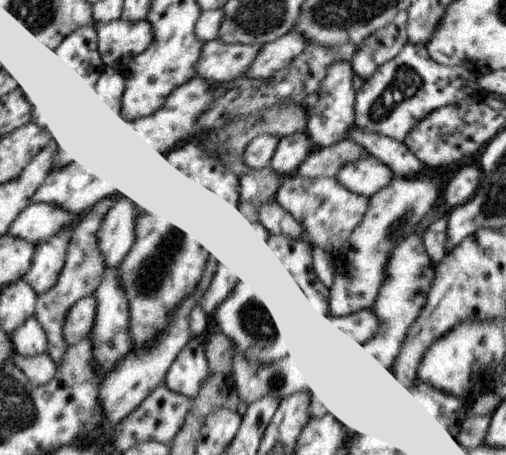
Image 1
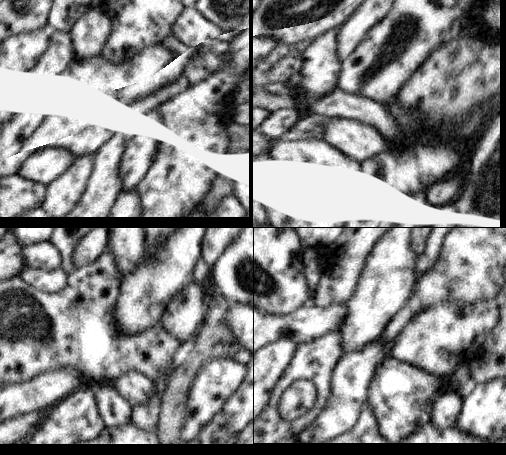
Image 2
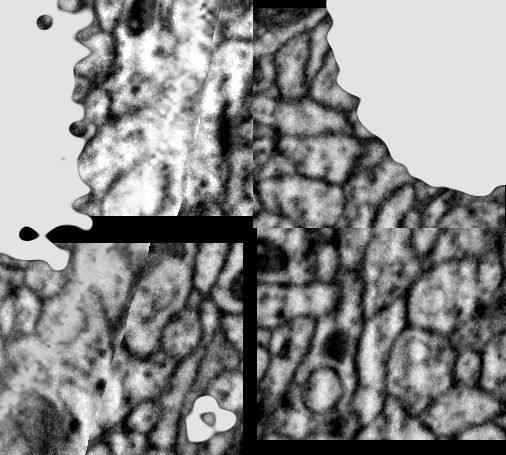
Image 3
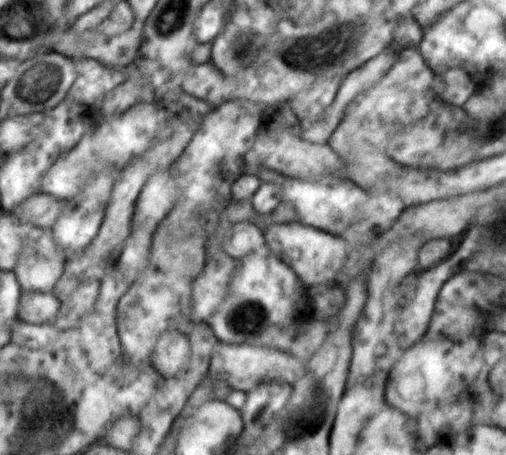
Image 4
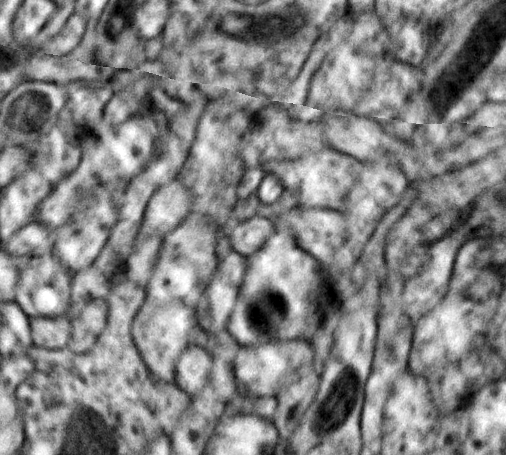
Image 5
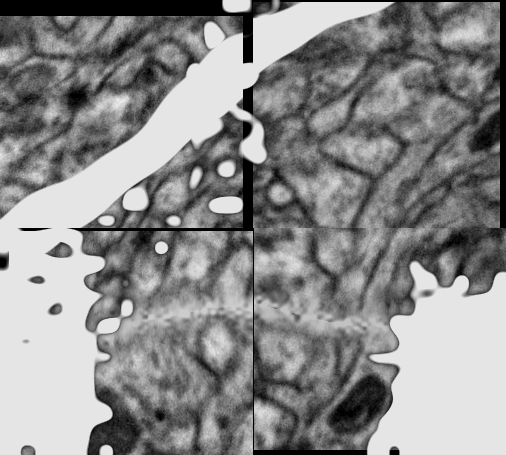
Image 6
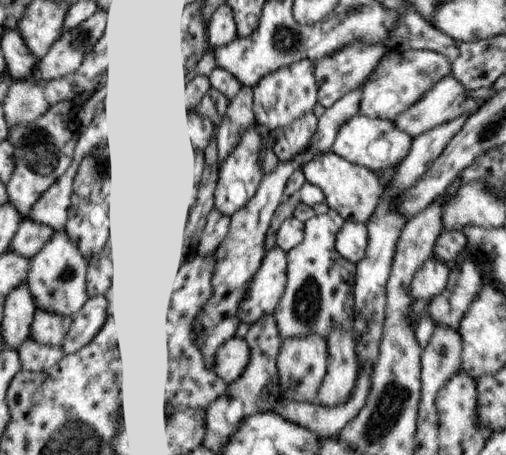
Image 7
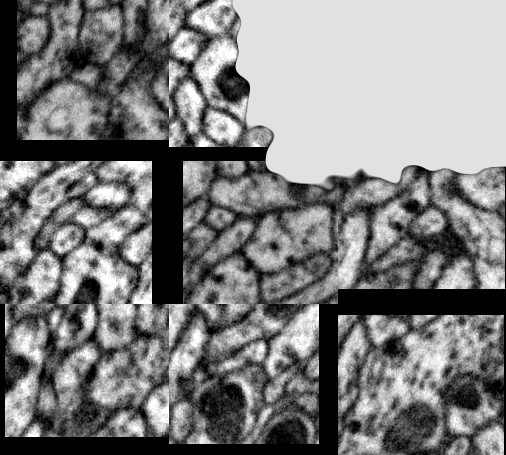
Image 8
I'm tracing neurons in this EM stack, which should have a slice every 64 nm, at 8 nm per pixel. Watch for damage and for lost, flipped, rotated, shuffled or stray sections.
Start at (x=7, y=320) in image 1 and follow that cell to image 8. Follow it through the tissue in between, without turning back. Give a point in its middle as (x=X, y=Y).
(x=228, y=80)

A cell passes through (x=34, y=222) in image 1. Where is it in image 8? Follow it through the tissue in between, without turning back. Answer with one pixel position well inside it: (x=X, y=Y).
(x=187, y=45)

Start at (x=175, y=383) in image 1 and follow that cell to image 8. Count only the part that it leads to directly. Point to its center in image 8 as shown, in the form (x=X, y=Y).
(x=33, y=33)

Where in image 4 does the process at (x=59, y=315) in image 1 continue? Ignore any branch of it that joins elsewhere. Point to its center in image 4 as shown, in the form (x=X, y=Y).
(x=101, y=258)

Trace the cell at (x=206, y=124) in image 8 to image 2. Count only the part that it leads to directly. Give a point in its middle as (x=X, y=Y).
(x=44, y=256)

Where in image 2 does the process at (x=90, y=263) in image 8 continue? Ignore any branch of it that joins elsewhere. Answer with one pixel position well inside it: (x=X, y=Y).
(x=266, y=271)

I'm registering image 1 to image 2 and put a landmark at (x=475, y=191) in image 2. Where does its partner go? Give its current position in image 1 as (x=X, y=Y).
(x=487, y=189)

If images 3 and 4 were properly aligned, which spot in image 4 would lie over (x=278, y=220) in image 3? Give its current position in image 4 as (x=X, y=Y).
(x=280, y=265)

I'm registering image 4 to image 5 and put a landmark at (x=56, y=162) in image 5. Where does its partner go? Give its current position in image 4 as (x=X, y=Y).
(x=57, y=136)

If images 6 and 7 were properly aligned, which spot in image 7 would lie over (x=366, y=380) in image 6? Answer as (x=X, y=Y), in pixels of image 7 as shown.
(x=389, y=384)

